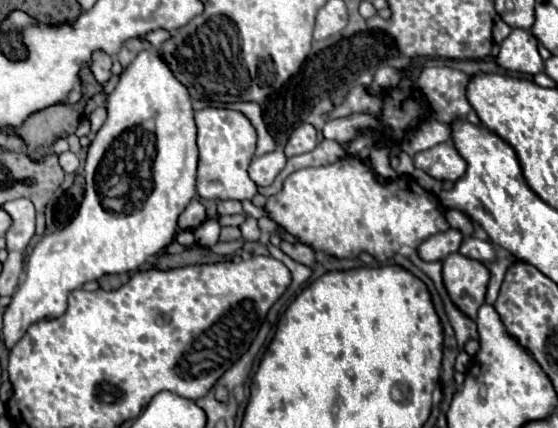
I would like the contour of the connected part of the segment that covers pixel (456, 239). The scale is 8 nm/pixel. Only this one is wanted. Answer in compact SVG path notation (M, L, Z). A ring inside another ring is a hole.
M448 228L446 232L438 232L434 236L430 236L428 240L424 240L418 246L418 254L422 260L444 260L448 254L458 252L460 244L462 244L462 232L456 228Z

